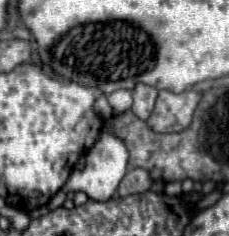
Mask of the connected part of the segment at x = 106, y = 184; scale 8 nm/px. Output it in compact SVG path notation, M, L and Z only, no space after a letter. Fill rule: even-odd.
M111 133L99 135L95 145L85 155L85 169L75 169L63 191L83 191L95 201L107 201L117 191L127 173L127 147Z

